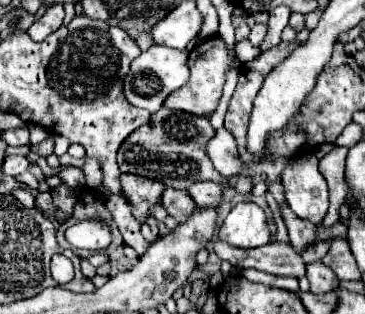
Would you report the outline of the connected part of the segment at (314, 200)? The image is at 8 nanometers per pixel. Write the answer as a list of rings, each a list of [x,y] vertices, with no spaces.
[[[298,153],[288,159],[282,171],[282,185],[288,207],[306,221],[322,223],[328,213],[328,185],[318,169],[318,157],[310,153]]]

